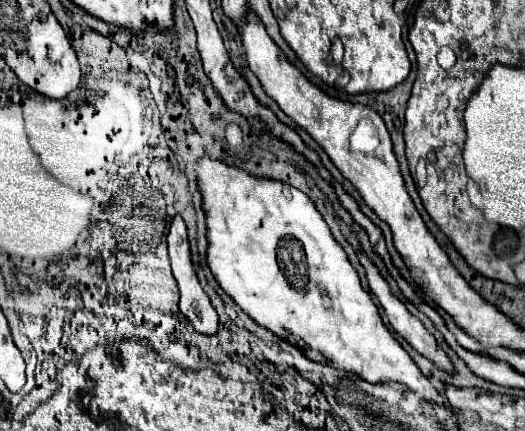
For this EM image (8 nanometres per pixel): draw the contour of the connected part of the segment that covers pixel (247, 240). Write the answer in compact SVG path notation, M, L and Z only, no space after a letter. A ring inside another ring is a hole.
M201 157L197 165L197 187L203 197L207 223L207 265L223 291L233 297L255 323L297 345L313 361L329 361L335 367L359 373L369 383L403 383L421 399L443 405L437 389L385 327L377 305L371 301L369 293L363 291L347 253L333 239L315 203L303 191L269 177L255 177L245 169L209 157ZM325 295L329 297L329 307L325 307Z

